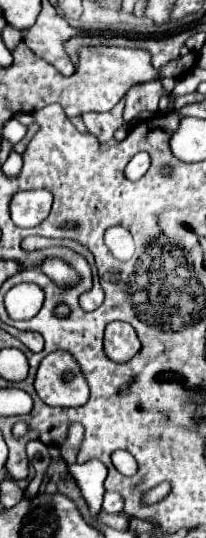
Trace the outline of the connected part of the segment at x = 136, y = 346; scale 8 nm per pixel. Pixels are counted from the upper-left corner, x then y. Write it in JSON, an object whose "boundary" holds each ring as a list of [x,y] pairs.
{"boundary":[[[111,322],[104,331],[104,351],[116,363],[125,363],[141,350],[137,332],[127,322]]]}

